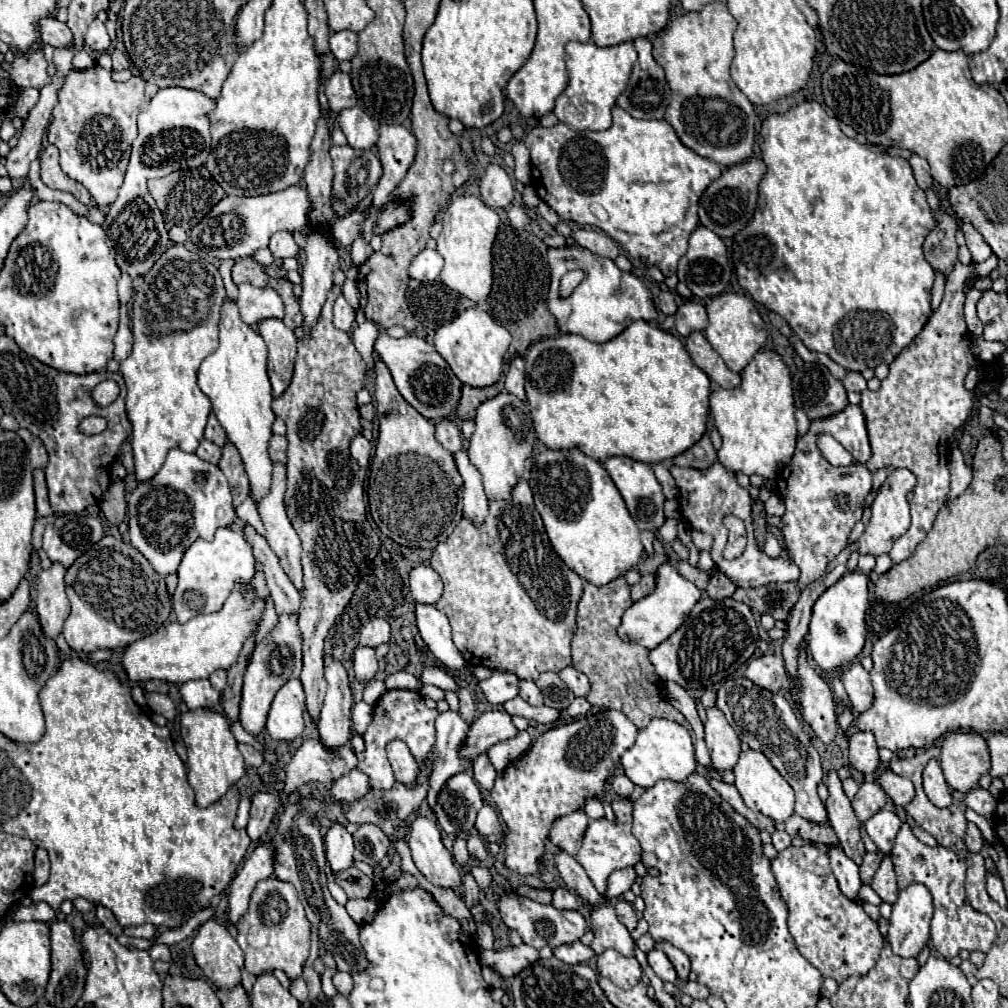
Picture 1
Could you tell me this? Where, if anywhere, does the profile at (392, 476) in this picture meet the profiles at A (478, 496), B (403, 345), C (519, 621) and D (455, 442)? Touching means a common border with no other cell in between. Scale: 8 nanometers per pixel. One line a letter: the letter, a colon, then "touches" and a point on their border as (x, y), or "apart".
A: touches (462, 485)
B: touches (398, 389)
C: touches (447, 536)
D: touches (439, 442)

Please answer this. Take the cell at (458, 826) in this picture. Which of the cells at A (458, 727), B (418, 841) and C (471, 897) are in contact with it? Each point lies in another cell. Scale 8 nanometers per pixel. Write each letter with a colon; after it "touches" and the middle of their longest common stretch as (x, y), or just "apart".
A: touches (445, 784)
B: touches (437, 823)
C: apart

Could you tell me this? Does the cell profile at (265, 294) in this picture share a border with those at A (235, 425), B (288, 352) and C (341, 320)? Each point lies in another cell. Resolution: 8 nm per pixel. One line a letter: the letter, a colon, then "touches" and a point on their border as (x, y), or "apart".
A: touches (242, 317)
B: touches (268, 318)
C: apart

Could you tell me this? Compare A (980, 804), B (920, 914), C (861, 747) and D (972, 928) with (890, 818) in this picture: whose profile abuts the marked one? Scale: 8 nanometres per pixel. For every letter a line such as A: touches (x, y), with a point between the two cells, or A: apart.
A: apart
B: apart
C: apart
D: touches (895, 838)

